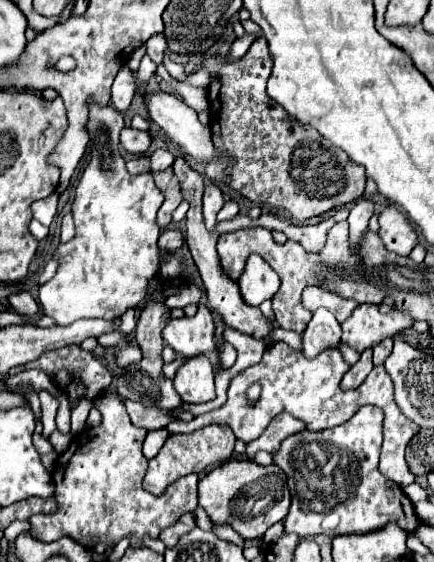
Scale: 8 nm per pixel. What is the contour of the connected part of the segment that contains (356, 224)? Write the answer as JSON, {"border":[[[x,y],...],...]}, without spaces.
{"border":[[[362,197],[362,201],[356,201],[356,205],[350,211],[348,223],[350,223],[350,239],[352,241],[360,241],[364,231],[368,229],[368,219],[372,217],[374,211],[374,203],[372,199]]]}

